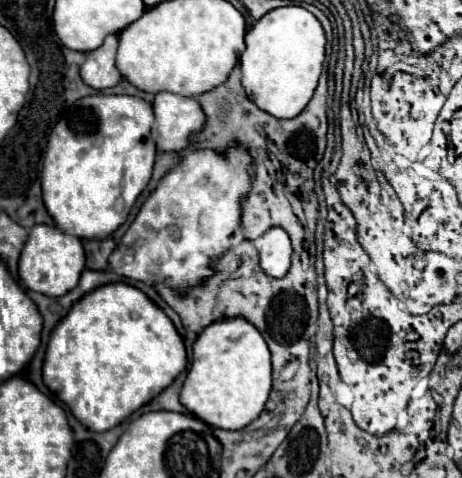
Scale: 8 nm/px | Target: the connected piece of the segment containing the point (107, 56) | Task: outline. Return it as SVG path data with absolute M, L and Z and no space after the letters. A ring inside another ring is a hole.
M109 34L97 50L87 52L85 64L81 66L81 78L95 90L111 88L121 80L121 72L115 66L115 52L117 52L115 34ZM83 70L85 70L85 74L83 74Z

